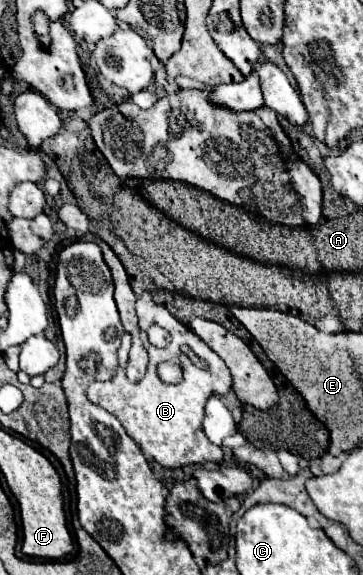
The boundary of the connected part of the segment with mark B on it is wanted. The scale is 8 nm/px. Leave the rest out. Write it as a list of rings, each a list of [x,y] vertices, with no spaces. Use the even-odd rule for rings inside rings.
[[[143,291],[137,297],[137,317],[139,317],[139,327],[141,327],[141,339],[149,353],[149,367],[147,367],[145,377],[139,383],[131,383],[125,375],[129,347],[131,347],[131,335],[125,333],[123,343],[119,347],[117,375],[105,383],[91,383],[87,389],[87,399],[91,403],[103,407],[111,415],[115,415],[121,421],[121,425],[127,429],[127,433],[139,443],[143,453],[147,457],[153,457],[157,463],[161,463],[167,469],[203,465],[205,461],[221,463],[224,457],[223,450],[207,439],[207,435],[203,433],[203,427],[201,427],[201,419],[203,419],[203,407],[211,395],[233,393],[233,379],[231,379],[229,367],[223,363],[223,359],[219,359],[219,355],[215,351],[211,351],[211,347],[199,335],[195,335],[187,325],[177,321],[163,305],[155,303],[153,295],[149,291]],[[151,325],[165,327],[171,333],[173,345],[167,345],[163,349],[151,345],[147,339],[147,329]],[[183,345],[187,345],[195,353],[199,363],[203,363],[203,365],[197,365],[195,359],[183,357],[181,355]],[[165,359],[167,361],[189,361],[189,377],[185,377],[183,381],[179,381],[175,385],[161,381],[157,375],[157,365],[159,365],[159,361],[165,361]]]

